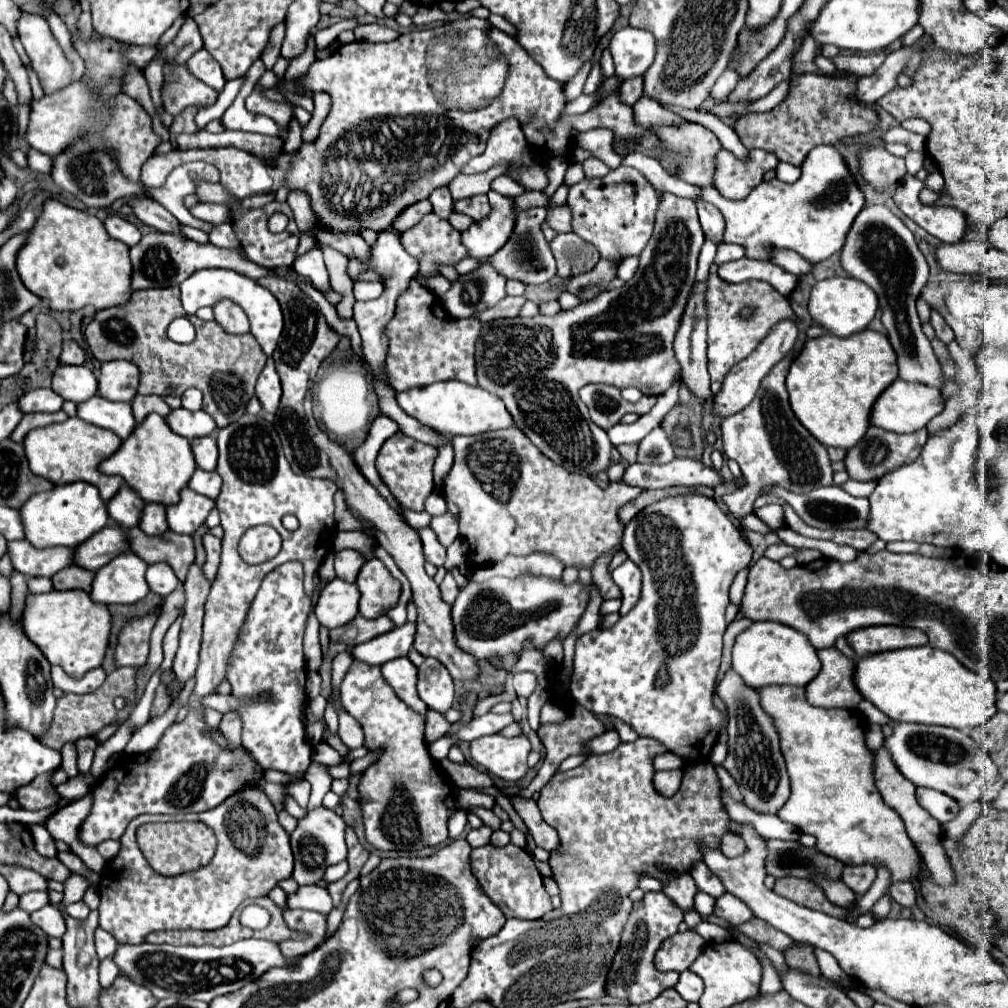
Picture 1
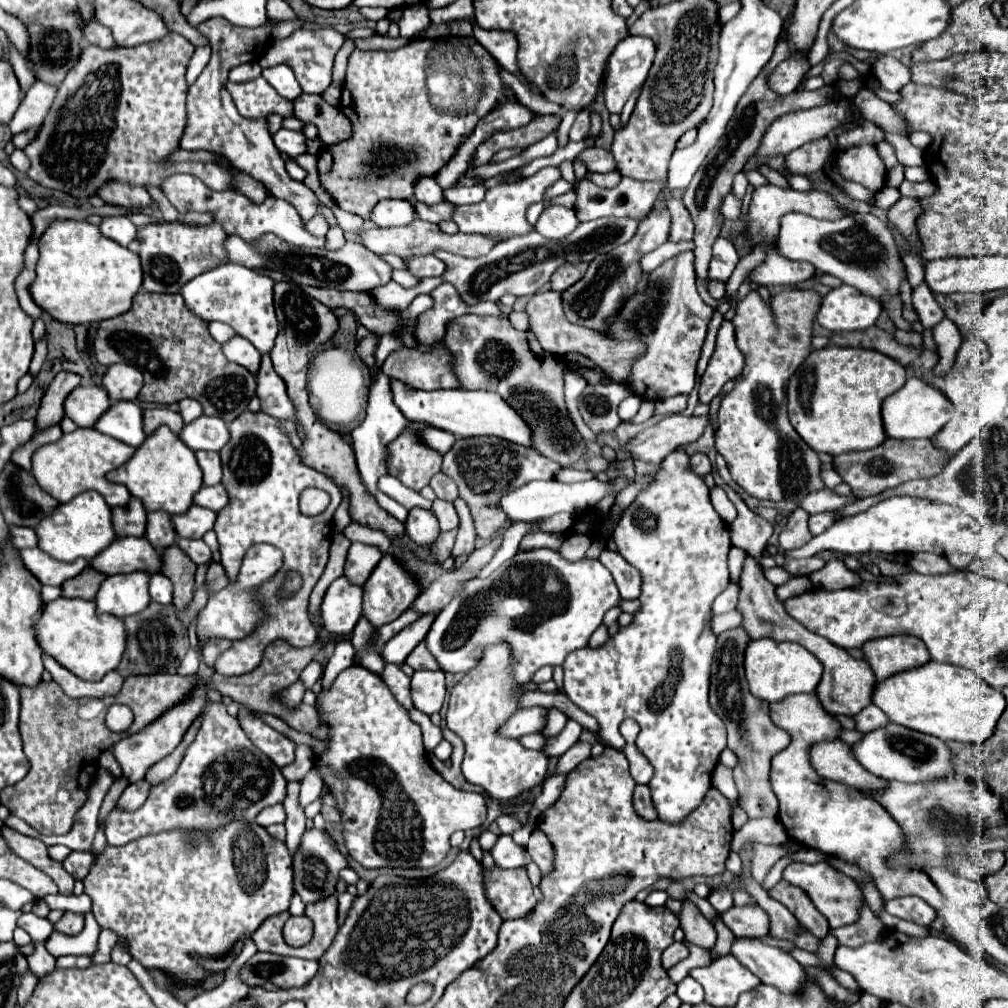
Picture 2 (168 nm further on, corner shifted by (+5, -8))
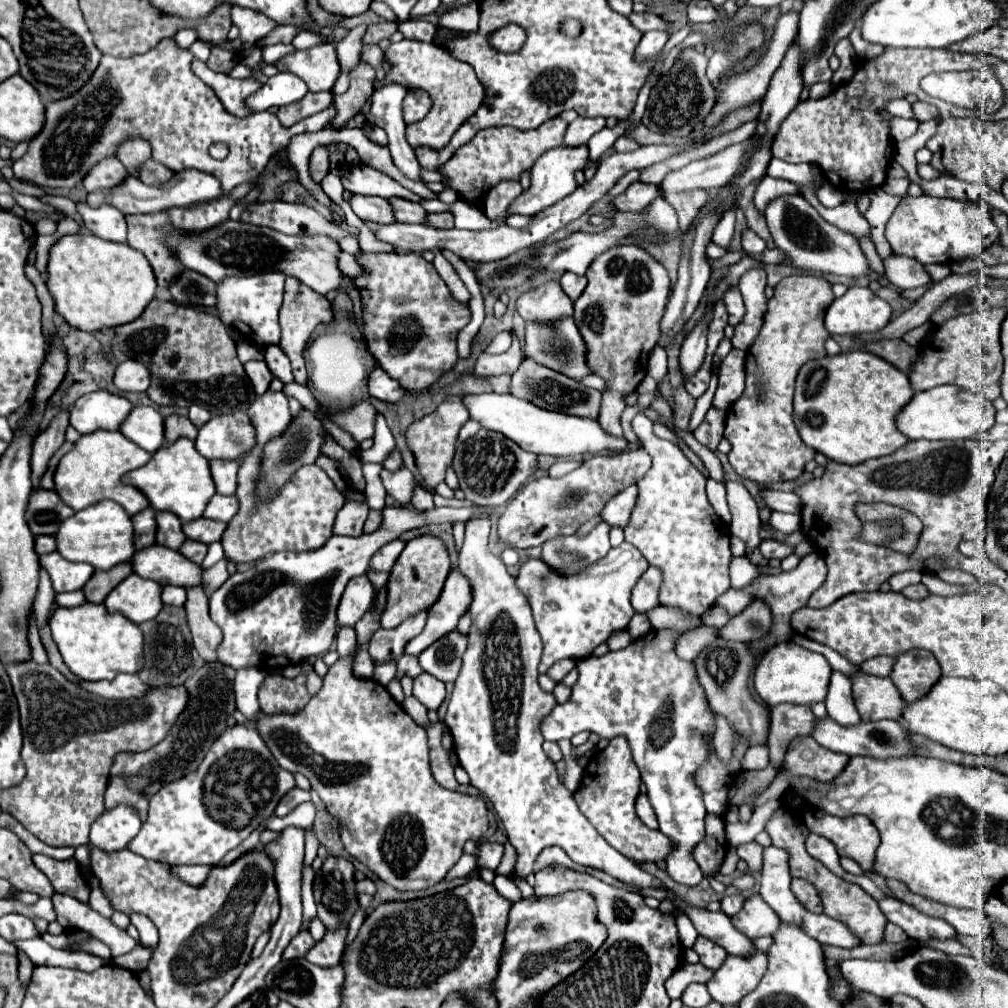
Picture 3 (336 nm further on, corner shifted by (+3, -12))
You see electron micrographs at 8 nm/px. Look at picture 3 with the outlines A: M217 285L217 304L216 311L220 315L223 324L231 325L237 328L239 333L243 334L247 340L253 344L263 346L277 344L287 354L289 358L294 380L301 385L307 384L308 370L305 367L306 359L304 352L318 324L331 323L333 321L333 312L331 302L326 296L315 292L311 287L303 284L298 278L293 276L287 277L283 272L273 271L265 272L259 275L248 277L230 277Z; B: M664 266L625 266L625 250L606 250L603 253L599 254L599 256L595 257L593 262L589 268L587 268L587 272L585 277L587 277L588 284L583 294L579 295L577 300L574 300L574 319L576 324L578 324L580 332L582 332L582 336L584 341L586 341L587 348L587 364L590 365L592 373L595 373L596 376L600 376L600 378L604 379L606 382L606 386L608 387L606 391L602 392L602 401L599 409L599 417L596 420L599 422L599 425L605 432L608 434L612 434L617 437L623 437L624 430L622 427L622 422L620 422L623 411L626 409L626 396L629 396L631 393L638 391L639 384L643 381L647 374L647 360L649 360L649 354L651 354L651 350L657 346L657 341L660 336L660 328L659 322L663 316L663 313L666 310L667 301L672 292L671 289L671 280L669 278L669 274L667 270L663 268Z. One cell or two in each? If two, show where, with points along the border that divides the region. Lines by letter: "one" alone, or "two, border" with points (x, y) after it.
A: two, border (288, 277), (284, 281), (283, 296), (277, 314), (280, 327), (278, 342)
B: one

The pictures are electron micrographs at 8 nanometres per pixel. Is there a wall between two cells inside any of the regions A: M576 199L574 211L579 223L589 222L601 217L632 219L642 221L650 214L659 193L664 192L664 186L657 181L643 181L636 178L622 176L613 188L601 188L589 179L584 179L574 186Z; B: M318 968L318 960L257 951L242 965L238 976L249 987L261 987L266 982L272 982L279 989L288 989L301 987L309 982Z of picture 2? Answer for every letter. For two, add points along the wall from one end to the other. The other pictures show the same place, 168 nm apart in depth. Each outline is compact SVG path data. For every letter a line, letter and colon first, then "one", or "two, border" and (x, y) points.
A: one
B: one

